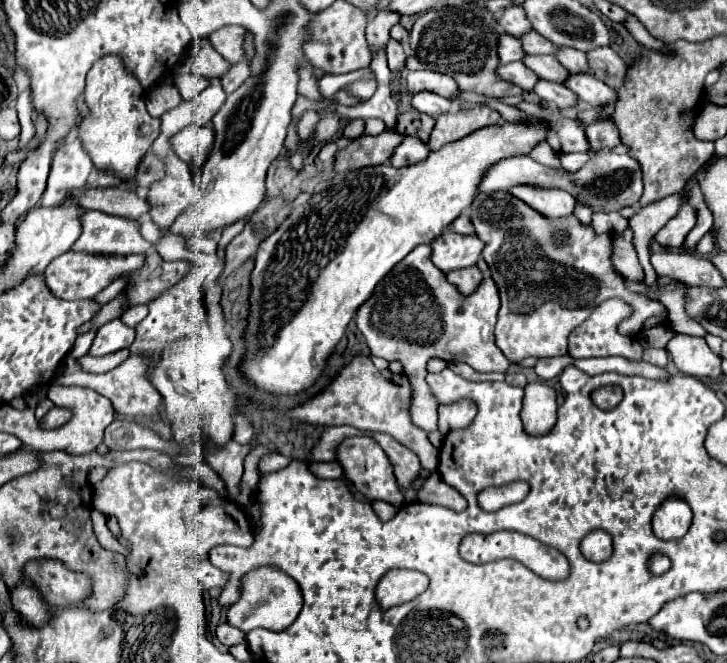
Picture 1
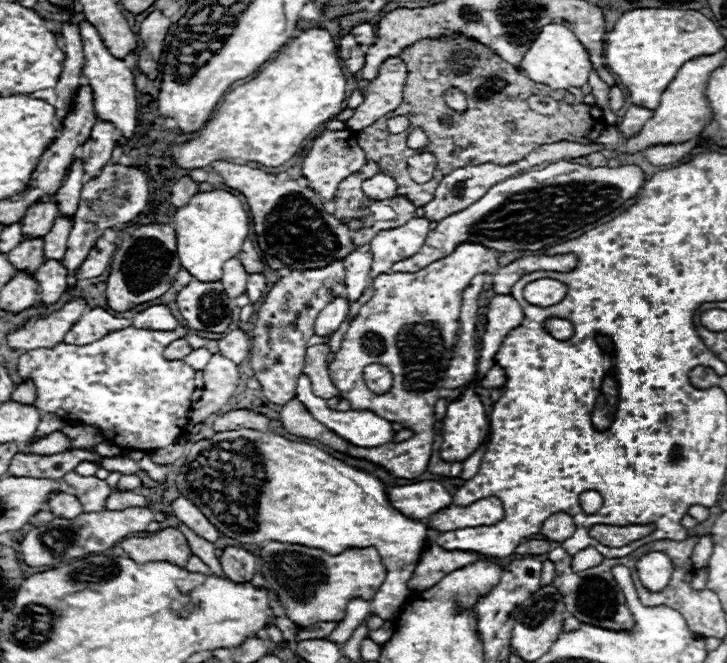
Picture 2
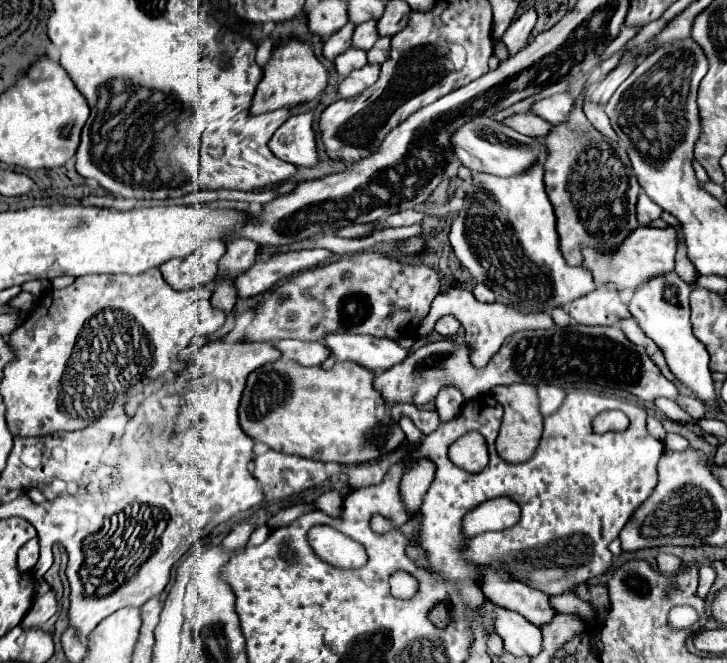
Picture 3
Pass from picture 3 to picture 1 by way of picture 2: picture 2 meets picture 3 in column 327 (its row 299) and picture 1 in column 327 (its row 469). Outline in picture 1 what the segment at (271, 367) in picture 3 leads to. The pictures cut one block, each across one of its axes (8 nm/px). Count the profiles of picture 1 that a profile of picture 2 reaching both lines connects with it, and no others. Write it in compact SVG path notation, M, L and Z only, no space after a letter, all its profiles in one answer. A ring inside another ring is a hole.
M356 356L348 362L332 382L312 396L312 426L354 426L366 432L384 432L412 448L420 458L421 470L415 480L415 490L419 490L422 482L438 466L438 448L428 440L426 432L416 428L410 422L408 406L410 406L410 382L404 374L392 374L390 370L378 370L369 357Z

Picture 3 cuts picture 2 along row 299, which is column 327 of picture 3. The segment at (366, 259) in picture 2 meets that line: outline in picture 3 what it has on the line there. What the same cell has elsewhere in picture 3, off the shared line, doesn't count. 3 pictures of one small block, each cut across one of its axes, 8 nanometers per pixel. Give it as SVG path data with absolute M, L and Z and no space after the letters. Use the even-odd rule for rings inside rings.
M276 340L276 348L284 358L296 360L302 366L320 366L332 352L322 342L300 342L300 340Z

